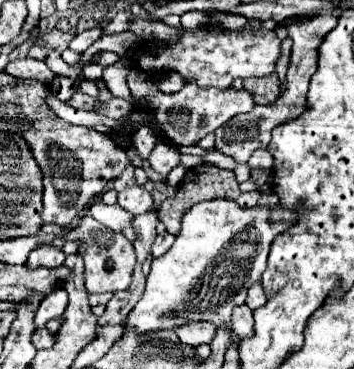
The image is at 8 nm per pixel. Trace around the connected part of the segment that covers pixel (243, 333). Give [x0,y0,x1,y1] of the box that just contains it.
[232,305,254,337]

